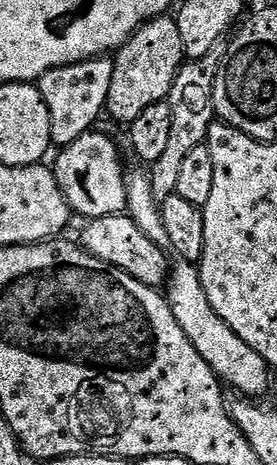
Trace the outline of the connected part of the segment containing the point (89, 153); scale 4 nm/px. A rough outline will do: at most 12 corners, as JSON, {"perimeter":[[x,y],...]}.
{"perimeter":[[93,129],[59,152],[56,180],[85,220],[125,214],[120,151]]}

